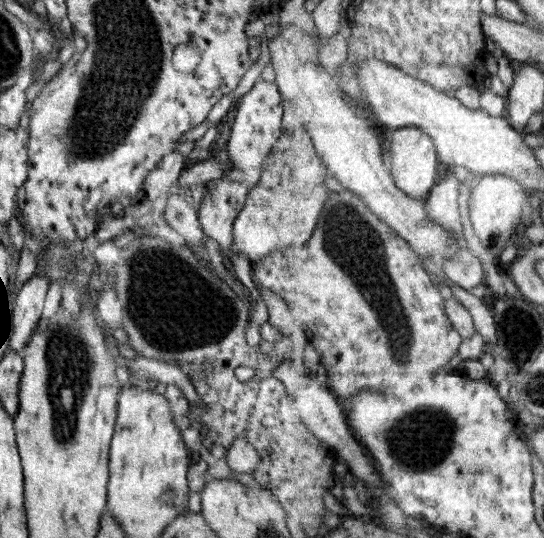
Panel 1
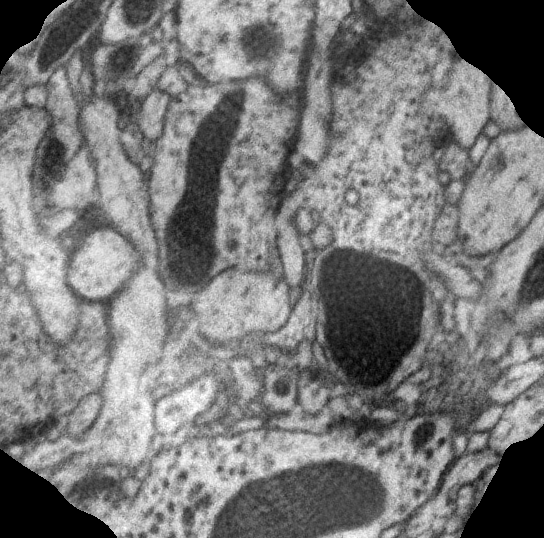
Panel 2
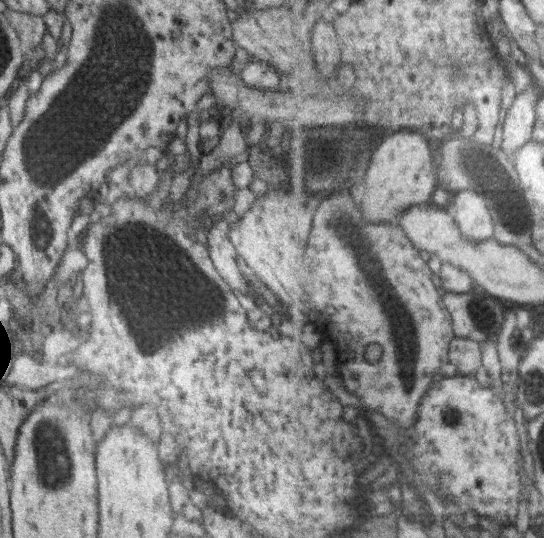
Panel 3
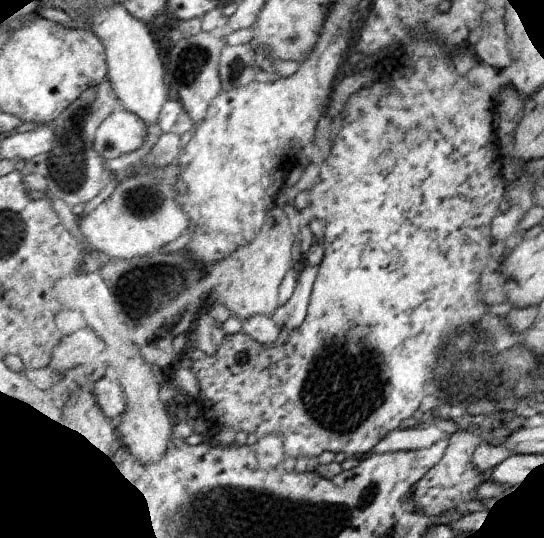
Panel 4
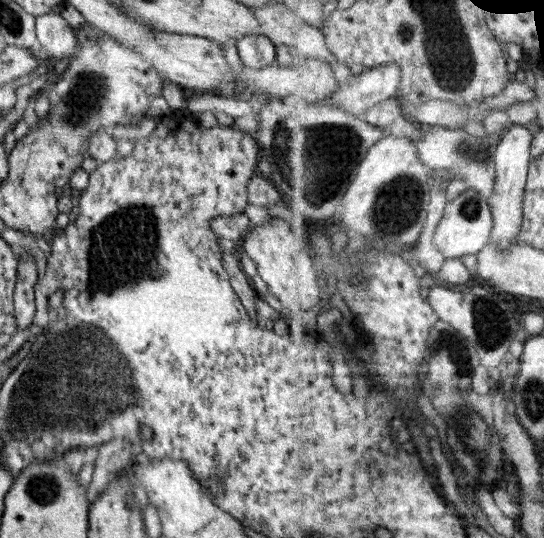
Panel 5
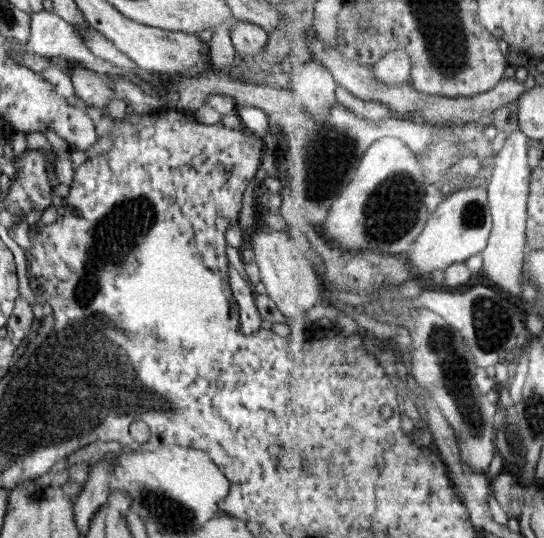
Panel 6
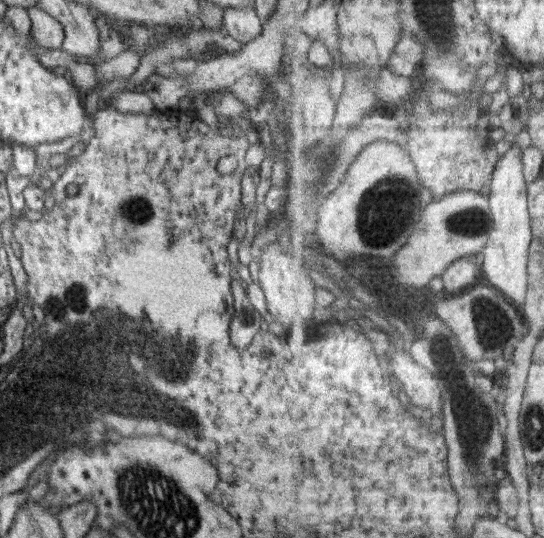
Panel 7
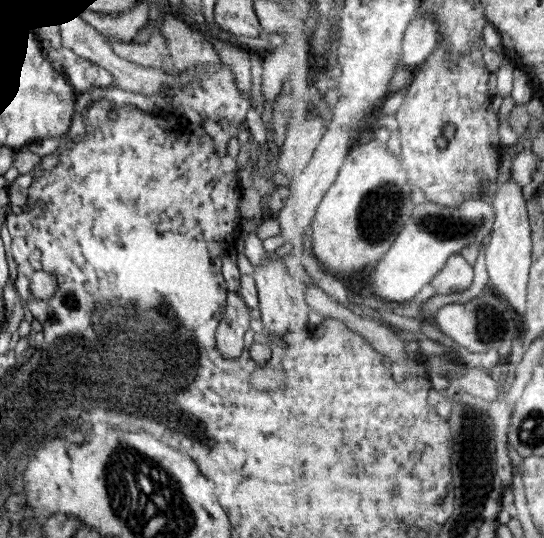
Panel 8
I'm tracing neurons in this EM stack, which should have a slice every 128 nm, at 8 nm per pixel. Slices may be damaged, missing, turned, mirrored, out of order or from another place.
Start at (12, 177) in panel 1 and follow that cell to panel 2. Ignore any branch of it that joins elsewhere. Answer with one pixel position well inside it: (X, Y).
(431, 517)

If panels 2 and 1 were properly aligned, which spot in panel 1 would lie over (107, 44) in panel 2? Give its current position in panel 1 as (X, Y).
(542, 341)

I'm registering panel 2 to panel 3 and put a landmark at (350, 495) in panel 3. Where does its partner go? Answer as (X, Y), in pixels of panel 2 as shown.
(353, 44)

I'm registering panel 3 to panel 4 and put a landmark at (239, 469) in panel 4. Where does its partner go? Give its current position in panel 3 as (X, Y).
(127, 128)

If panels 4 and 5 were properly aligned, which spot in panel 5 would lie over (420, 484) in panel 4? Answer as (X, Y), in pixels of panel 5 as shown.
(11, 268)

